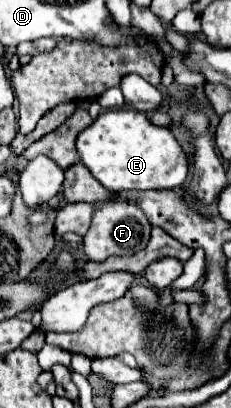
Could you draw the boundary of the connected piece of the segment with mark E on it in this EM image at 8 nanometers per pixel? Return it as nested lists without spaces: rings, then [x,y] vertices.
[[[110,109],[98,115],[98,119],[88,125],[76,137],[76,149],[80,153],[80,161],[88,167],[88,171],[110,191],[128,191],[128,189],[176,189],[188,177],[188,157],[180,143],[166,127],[156,127],[150,123],[146,113],[134,109]]]

